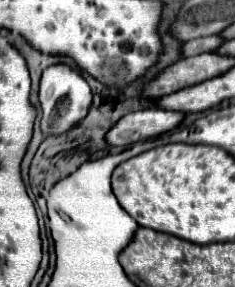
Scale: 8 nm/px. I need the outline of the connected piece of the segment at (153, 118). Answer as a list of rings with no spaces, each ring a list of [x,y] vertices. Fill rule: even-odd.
[[[148,108],[140,112],[126,114],[108,134],[106,140],[112,146],[128,146],[148,138],[156,138],[164,132],[170,132],[180,126],[184,112],[172,112],[162,108]]]

